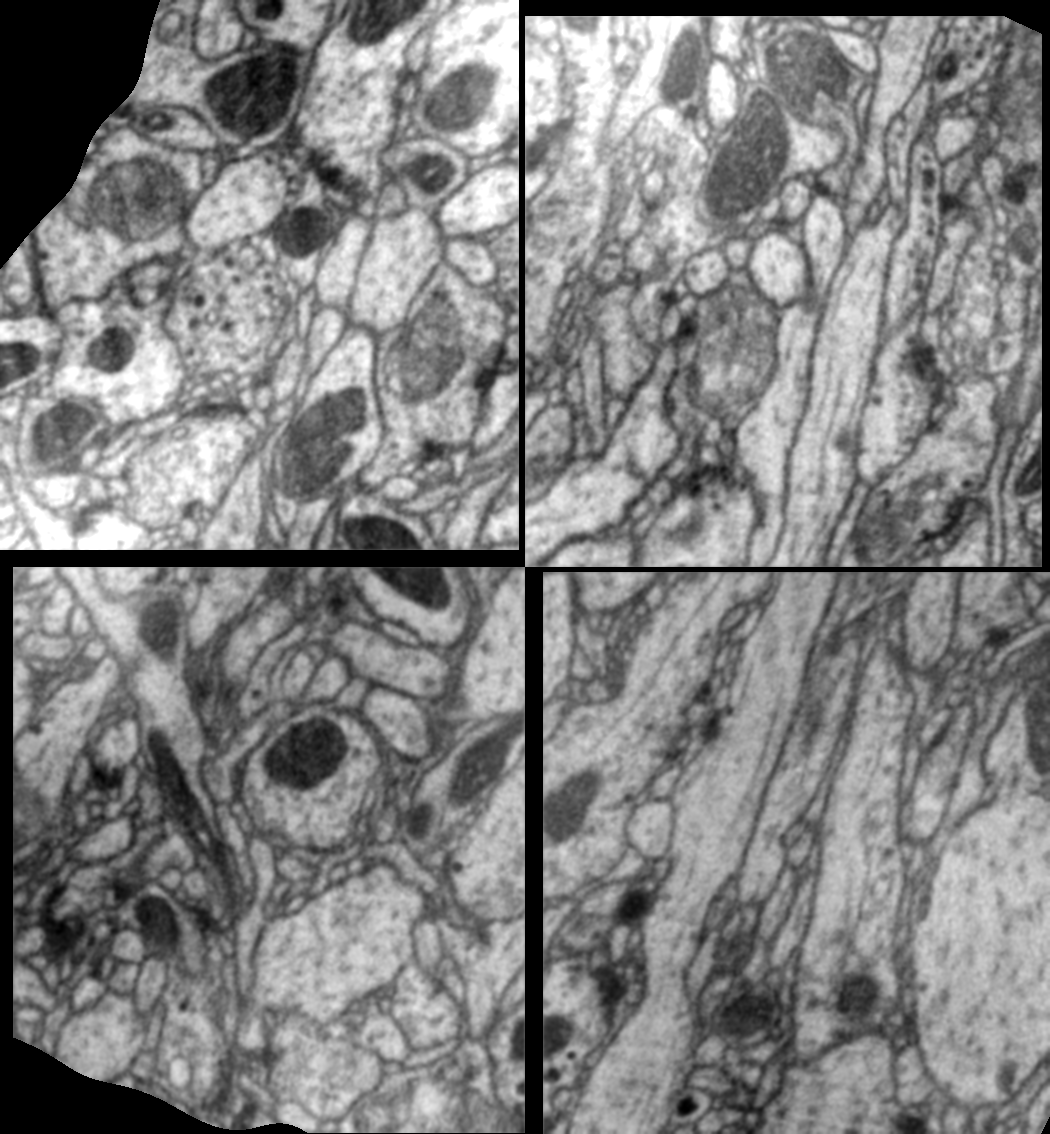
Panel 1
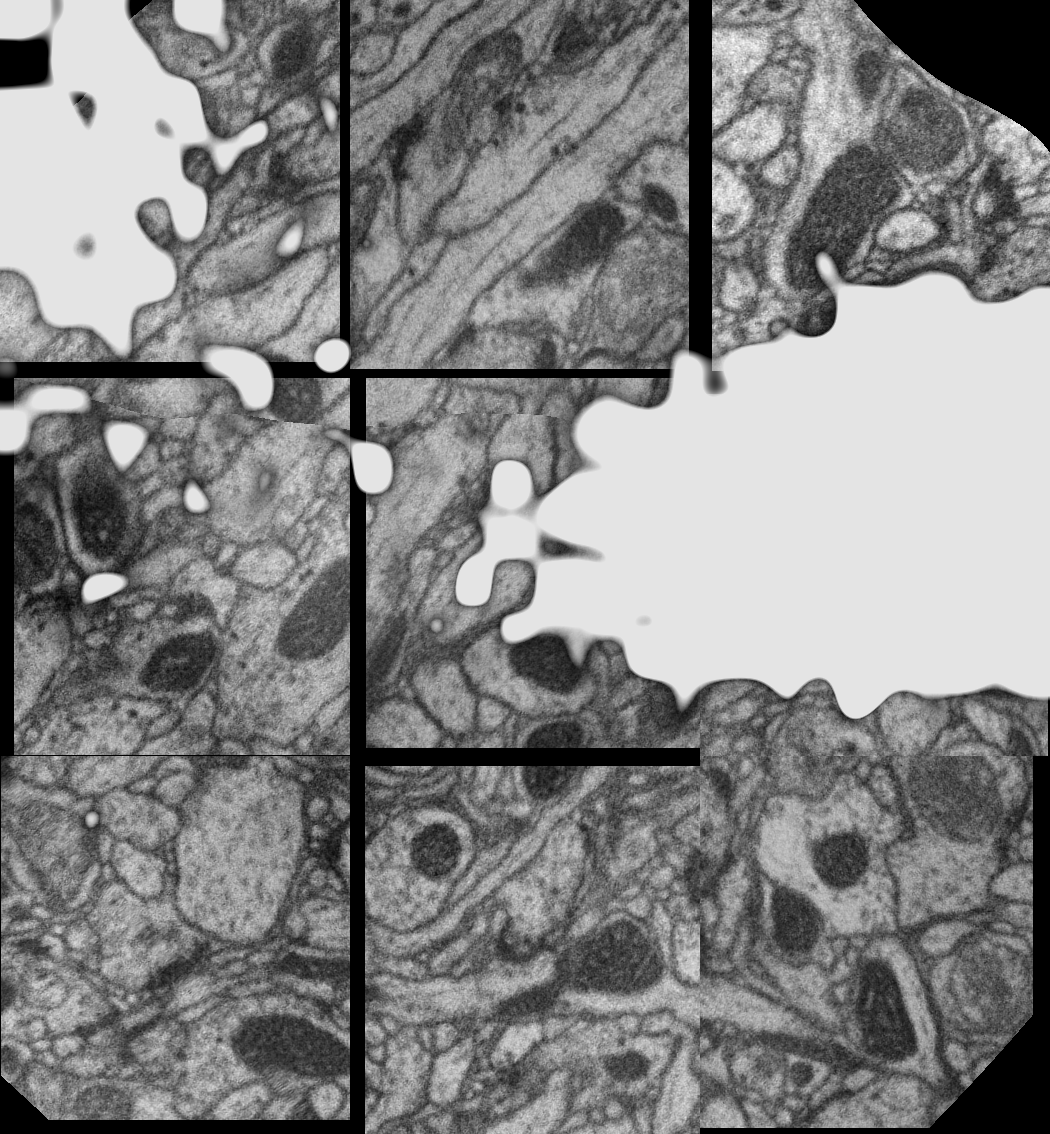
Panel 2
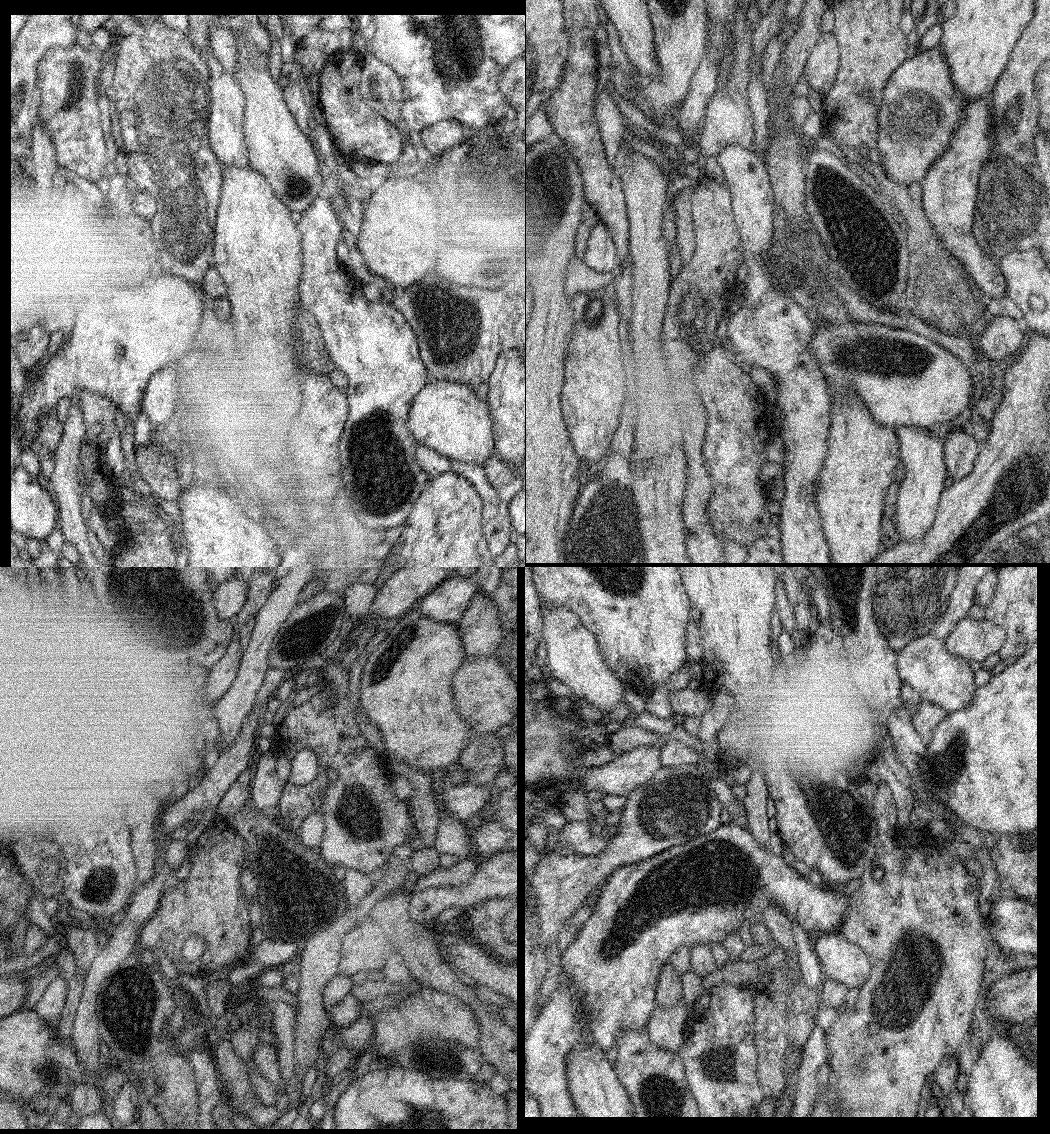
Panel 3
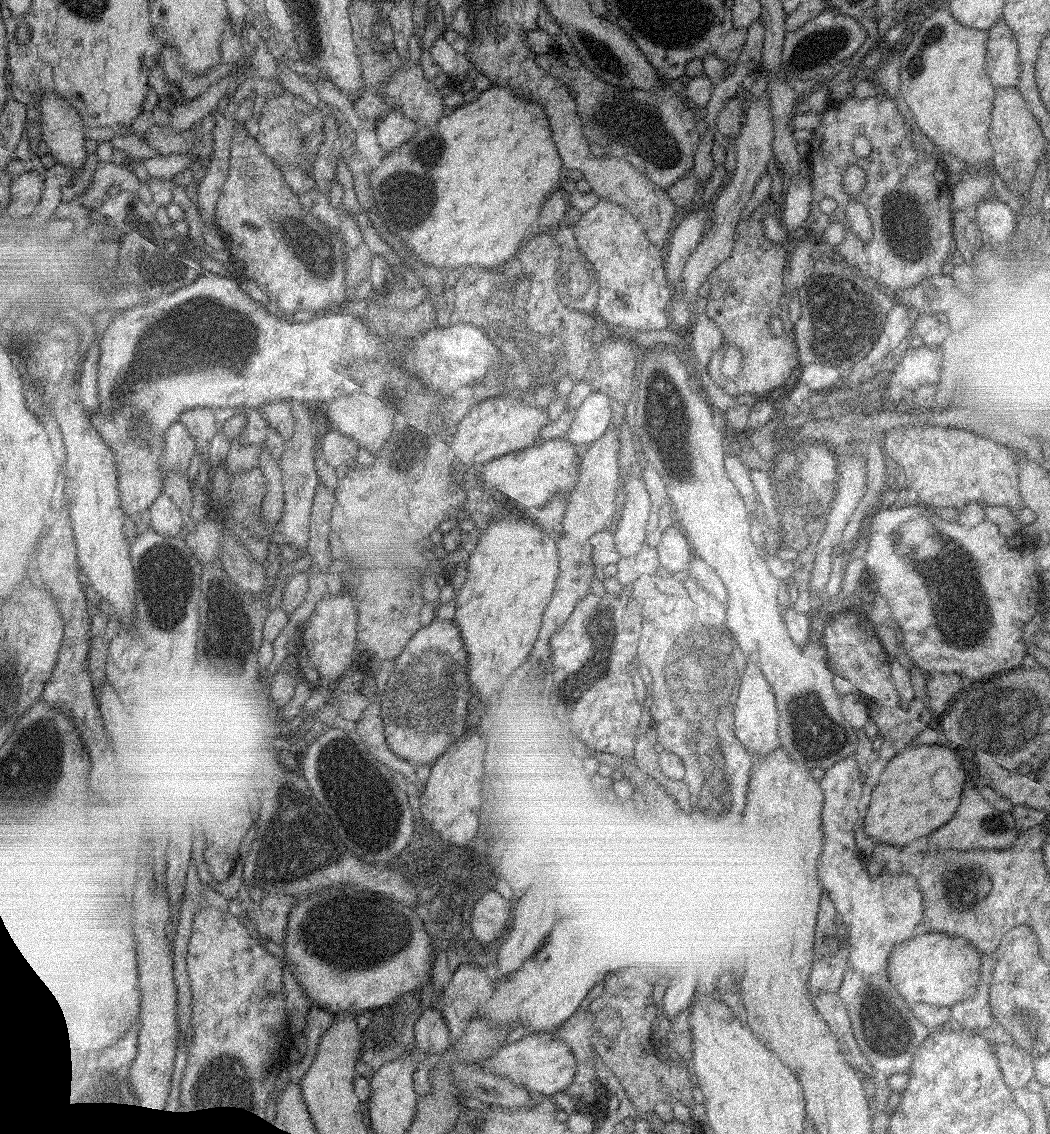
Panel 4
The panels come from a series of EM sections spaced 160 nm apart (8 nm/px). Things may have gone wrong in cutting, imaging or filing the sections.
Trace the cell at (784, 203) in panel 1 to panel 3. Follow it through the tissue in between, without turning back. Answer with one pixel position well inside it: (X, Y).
(962, 450)

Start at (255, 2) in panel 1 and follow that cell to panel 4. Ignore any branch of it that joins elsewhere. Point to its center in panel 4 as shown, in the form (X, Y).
(943, 970)

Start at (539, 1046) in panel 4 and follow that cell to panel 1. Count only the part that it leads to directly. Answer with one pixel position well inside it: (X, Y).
(722, 96)

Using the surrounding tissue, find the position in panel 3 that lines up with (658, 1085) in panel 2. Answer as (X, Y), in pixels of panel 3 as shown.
(403, 835)

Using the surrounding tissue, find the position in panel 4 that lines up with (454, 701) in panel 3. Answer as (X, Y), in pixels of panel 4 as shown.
(988, 117)

